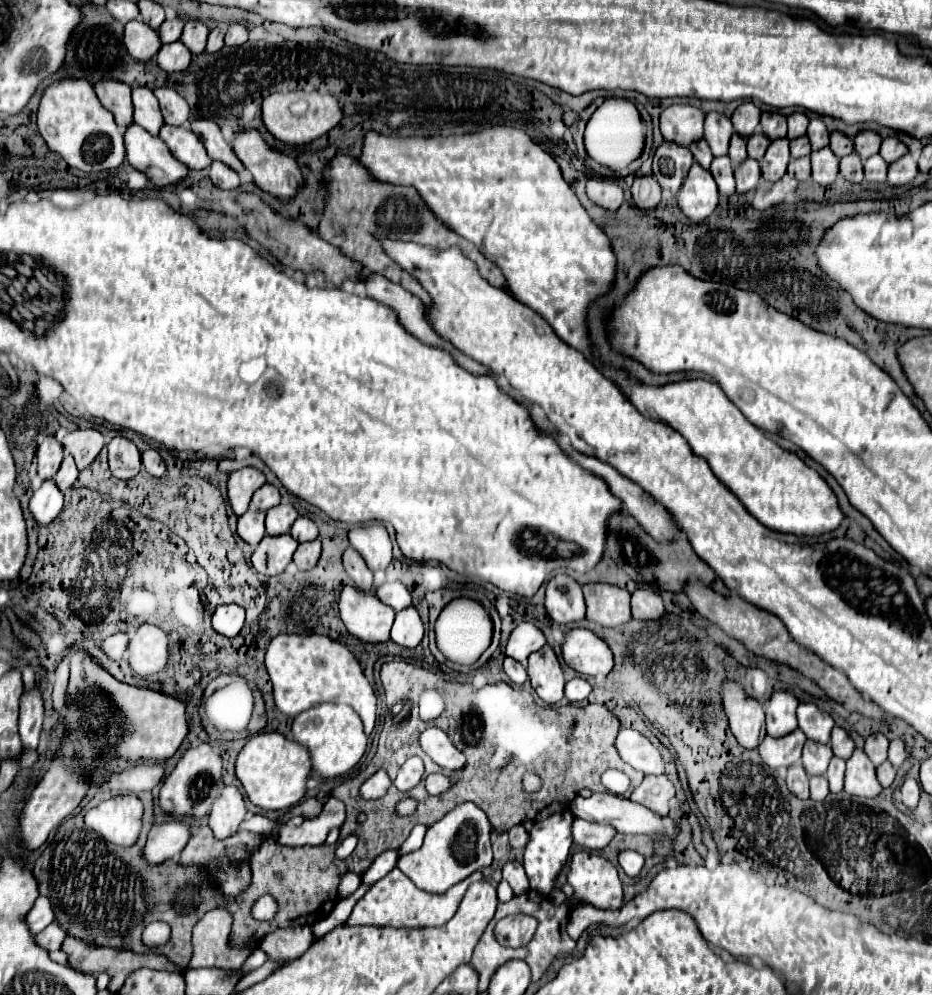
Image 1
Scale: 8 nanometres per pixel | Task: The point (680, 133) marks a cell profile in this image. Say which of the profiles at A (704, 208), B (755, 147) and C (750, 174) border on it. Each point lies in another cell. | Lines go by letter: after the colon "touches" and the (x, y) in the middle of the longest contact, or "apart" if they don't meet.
A: apart
B: apart
C: apart

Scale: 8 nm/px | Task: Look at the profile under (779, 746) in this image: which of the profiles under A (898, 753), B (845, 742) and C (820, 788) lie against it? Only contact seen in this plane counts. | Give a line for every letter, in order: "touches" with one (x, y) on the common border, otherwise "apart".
A: apart
B: apart
C: apart

